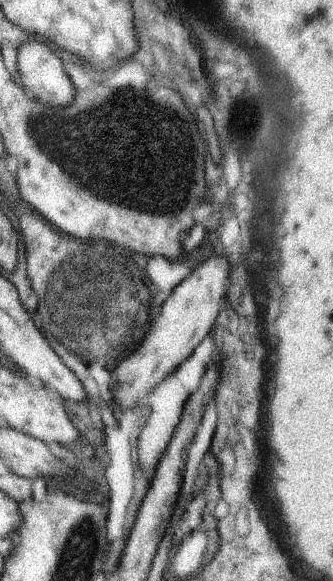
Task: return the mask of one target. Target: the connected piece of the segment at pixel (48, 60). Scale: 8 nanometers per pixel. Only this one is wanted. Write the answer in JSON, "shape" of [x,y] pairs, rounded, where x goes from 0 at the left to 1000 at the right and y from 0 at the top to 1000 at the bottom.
{"shape":[[[102,65],[54,83],[51,108],[69,155],[126,181],[144,179],[156,186],[210,182],[228,169],[228,151],[198,127],[186,103],[168,96],[150,74],[129,67]]]}

